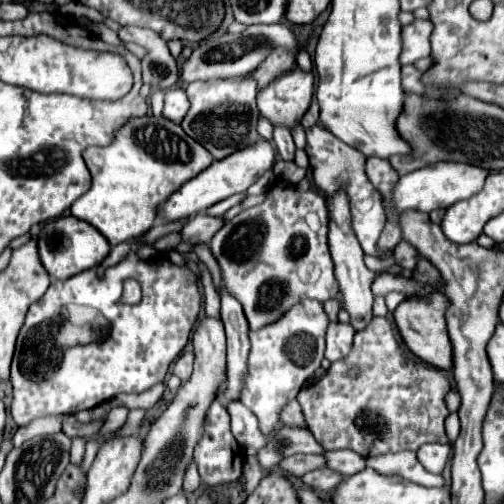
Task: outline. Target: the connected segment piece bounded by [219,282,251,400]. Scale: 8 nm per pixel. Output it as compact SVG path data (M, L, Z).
M221 282L221 320L227 332L227 390L225 400L239 400L241 376L247 370L249 354L249 324L239 306L239 300L227 292L227 286Z

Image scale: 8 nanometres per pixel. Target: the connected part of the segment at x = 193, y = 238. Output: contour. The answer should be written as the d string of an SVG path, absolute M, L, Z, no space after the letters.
M199 214L199 218L189 218L181 228L181 238L187 244L209 242L215 232L223 226L221 218L211 218L207 214Z

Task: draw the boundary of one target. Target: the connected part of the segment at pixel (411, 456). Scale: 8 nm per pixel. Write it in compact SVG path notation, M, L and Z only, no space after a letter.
M397 452L397 454L381 454L367 460L367 466L375 468L381 474L399 474L411 482L421 486L445 486L443 474L431 474L417 460L415 452Z

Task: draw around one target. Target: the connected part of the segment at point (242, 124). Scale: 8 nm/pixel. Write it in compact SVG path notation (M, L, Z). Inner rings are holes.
M245 78L239 82L191 82L187 84L185 92L191 102L191 108L183 116L181 128L205 150L209 150L215 160L221 160L237 150L253 146L259 140L259 134L255 130L259 118L259 110L255 104L257 84L253 78Z

